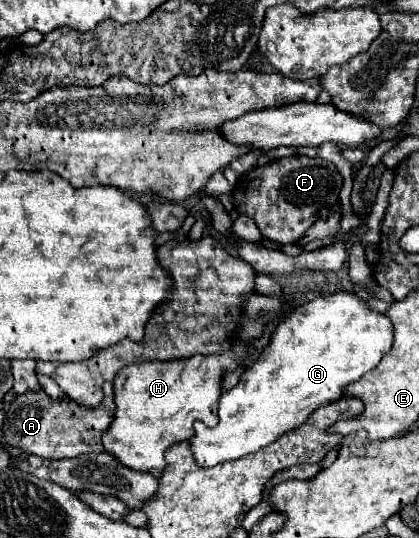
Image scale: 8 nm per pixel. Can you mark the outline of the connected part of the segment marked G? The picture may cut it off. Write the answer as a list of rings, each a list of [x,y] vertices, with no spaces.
[[[355,292],[331,294],[325,298],[315,298],[313,302],[295,308],[273,332],[271,344],[261,352],[259,360],[245,370],[235,390],[221,396],[221,420],[215,428],[207,428],[195,422],[195,436],[189,440],[195,460],[203,468],[215,464],[237,460],[263,446],[275,442],[281,434],[299,428],[319,406],[337,402],[345,388],[359,380],[365,372],[373,370],[393,346],[393,324],[387,314],[369,308]]]

